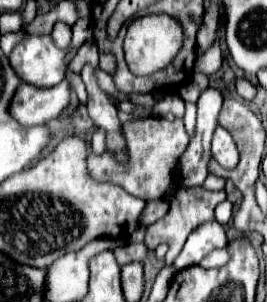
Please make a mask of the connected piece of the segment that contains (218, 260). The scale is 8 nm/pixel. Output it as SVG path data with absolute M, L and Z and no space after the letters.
M222 248L222 250L210 252L210 254L200 262L200 266L202 266L202 268L220 268L220 266L224 266L224 264L228 262L228 258L230 258L230 254L226 252L226 248Z

